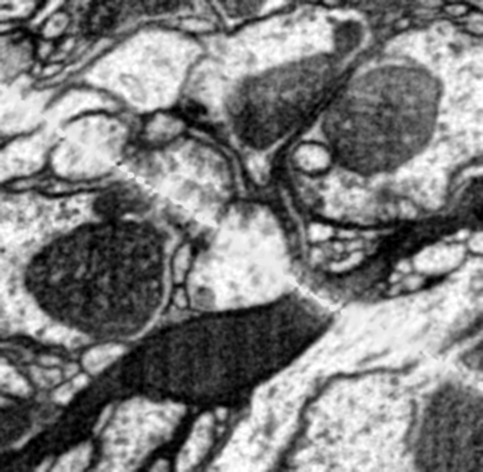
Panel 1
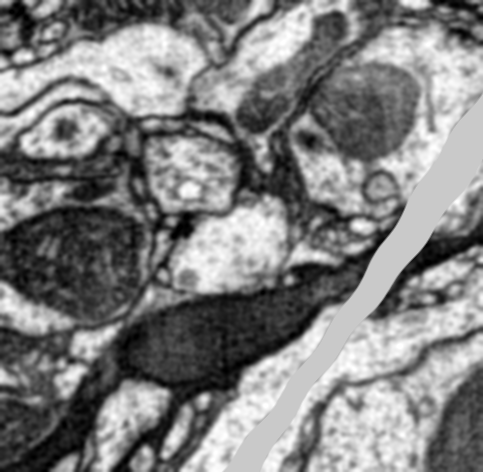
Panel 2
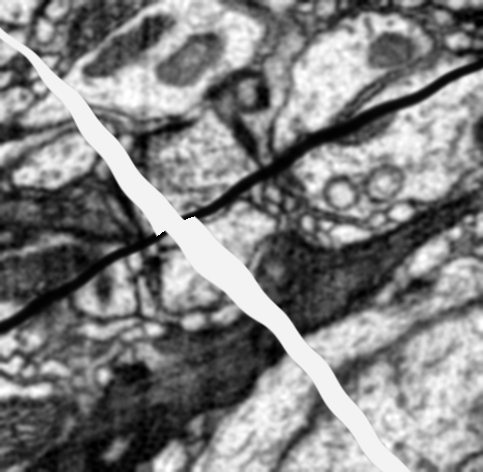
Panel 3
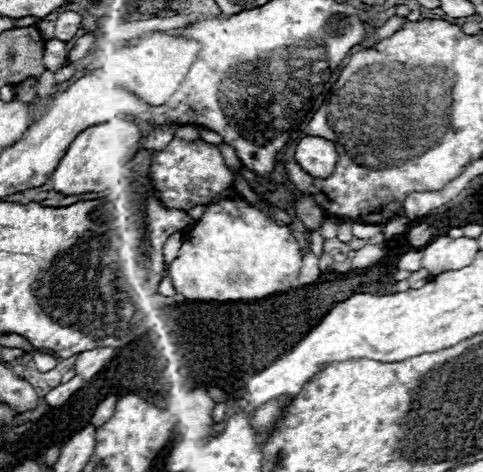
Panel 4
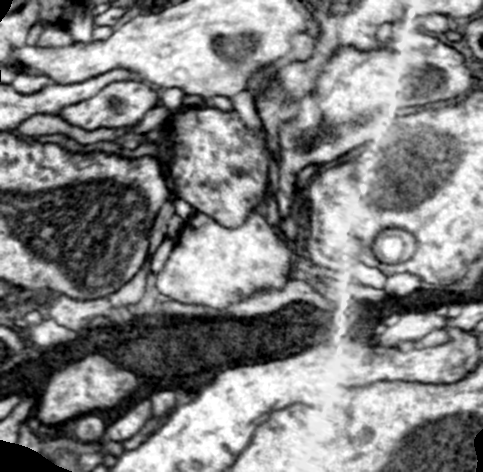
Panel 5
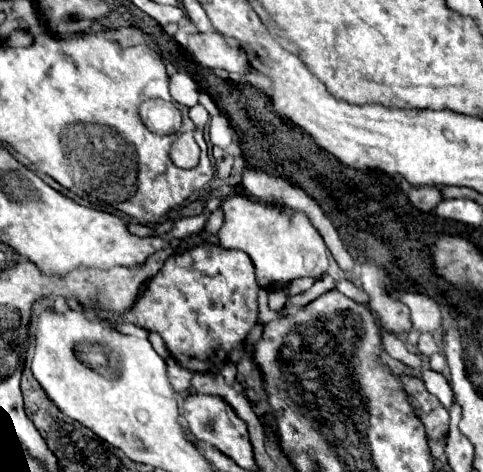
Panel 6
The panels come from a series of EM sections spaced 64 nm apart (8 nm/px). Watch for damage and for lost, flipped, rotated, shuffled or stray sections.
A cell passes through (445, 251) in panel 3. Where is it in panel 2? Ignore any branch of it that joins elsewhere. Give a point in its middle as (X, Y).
(434, 279)

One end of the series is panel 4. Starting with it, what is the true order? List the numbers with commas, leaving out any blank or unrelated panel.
4, 1, 2, 5, 6, 3

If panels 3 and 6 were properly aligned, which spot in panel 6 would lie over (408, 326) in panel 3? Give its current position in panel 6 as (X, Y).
(289, 50)

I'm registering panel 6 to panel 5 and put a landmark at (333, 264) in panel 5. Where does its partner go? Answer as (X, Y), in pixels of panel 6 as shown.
(203, 163)

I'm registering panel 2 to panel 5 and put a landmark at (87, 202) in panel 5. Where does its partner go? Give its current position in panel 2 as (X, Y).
(57, 230)

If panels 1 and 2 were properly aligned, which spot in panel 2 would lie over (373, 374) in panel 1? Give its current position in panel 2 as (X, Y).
(375, 382)

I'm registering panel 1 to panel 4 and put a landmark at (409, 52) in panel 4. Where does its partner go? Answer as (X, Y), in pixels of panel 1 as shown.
(409, 53)

